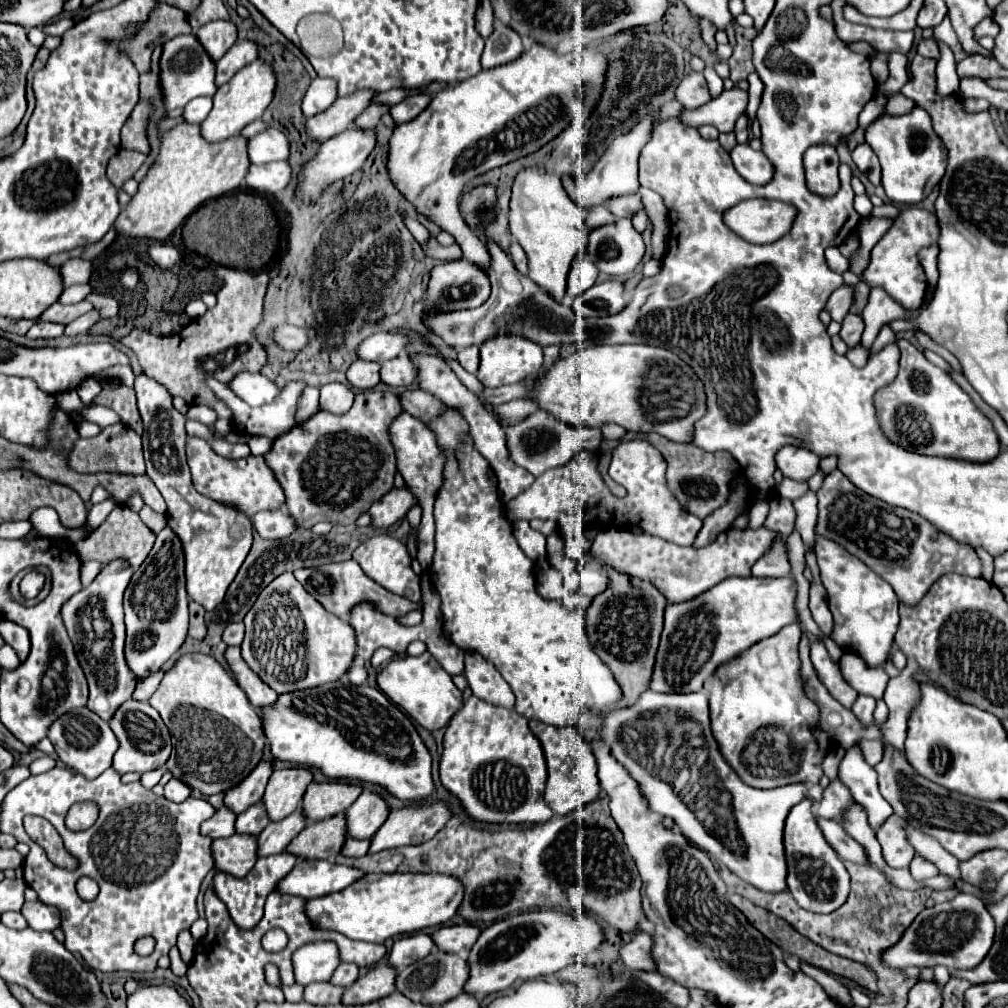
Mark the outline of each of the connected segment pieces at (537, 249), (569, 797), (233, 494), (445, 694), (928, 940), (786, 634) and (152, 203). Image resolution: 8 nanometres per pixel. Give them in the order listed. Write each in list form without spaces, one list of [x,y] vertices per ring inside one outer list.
[[[533,167],[521,169],[515,175],[509,207],[509,229],[527,253],[529,277],[561,301],[571,261],[587,245],[585,211],[567,195],[557,175],[549,175],[549,171],[533,171]]]
[[[529,721],[529,729],[535,733],[535,737],[541,741],[549,779],[545,789],[545,801],[553,809],[557,817],[567,815],[575,809],[579,809],[585,803],[591,803],[599,795],[599,779],[597,779],[597,763],[591,745],[581,737],[577,727],[553,727],[541,721]]]
[[[187,439],[187,463],[191,467],[191,475],[193,475],[193,487],[213,499],[213,501],[221,501],[221,505],[229,505],[241,513],[245,513],[247,517],[255,515],[257,511],[265,511],[265,509],[279,509],[285,503],[285,495],[283,489],[279,487],[279,483],[275,481],[271,469],[265,465],[263,457],[255,457],[249,455],[247,459],[225,459],[219,457],[207,441],[203,439]]]
[[[427,651],[417,657],[407,655],[389,661],[377,673],[377,685],[393,703],[401,705],[427,731],[445,727],[449,717],[459,709],[459,703],[463,703],[463,691],[455,687],[451,675]]]
[[[957,893],[955,899],[923,909],[911,927],[905,929],[901,939],[883,951],[883,965],[893,969],[907,967],[935,967],[945,965],[949,969],[973,969],[989,953],[995,937],[995,923],[985,903],[973,895]]]
[[[791,623],[783,627],[777,635],[763,639],[749,647],[739,657],[731,659],[729,663],[717,669],[713,681],[705,683],[709,691],[709,717],[711,717],[711,731],[717,739],[719,751],[731,769],[741,777],[743,783],[757,787],[757,789],[773,789],[789,783],[817,783],[823,775],[821,759],[829,751],[829,737],[823,733],[823,739],[817,731],[819,711],[811,699],[805,699],[801,679],[799,679],[799,639],[801,627],[799,623]]]
[[[179,123],[161,135],[161,147],[155,163],[139,183],[137,193],[115,219],[113,229],[127,237],[167,239],[201,203],[221,197],[239,185],[247,175],[247,139],[231,137],[221,143],[207,143],[197,125]]]

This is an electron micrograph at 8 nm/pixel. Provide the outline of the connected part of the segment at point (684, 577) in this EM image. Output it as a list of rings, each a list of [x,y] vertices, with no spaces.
[[[765,527],[759,529],[727,529],[713,543],[693,549],[669,543],[655,535],[633,535],[629,531],[601,531],[593,541],[595,561],[603,561],[623,573],[639,579],[649,579],[665,595],[669,603],[695,599],[709,587],[715,587],[727,577],[749,577],[753,563],[769,549],[777,533]]]

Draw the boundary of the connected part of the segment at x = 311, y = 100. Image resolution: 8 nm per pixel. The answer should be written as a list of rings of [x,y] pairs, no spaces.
[[[317,77],[317,79],[313,79],[309,91],[305,93],[305,99],[301,103],[301,113],[305,113],[307,117],[323,113],[327,107],[331,107],[331,103],[335,99],[337,99],[335,81]]]

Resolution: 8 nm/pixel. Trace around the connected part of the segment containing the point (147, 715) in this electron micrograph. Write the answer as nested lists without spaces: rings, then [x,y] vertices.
[[[135,699],[125,701],[117,709],[113,719],[109,721],[109,727],[113,729],[113,733],[119,739],[119,749],[113,757],[113,769],[117,773],[121,773],[121,775],[129,773],[129,771],[147,773],[147,771],[153,771],[167,763],[167,759],[171,755],[171,735],[165,727],[161,715],[149,703],[135,701]]]

